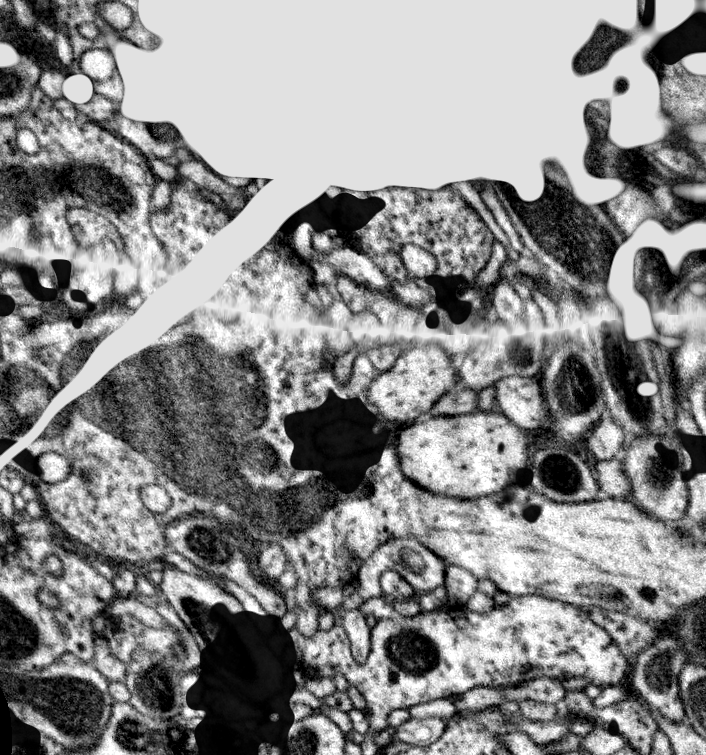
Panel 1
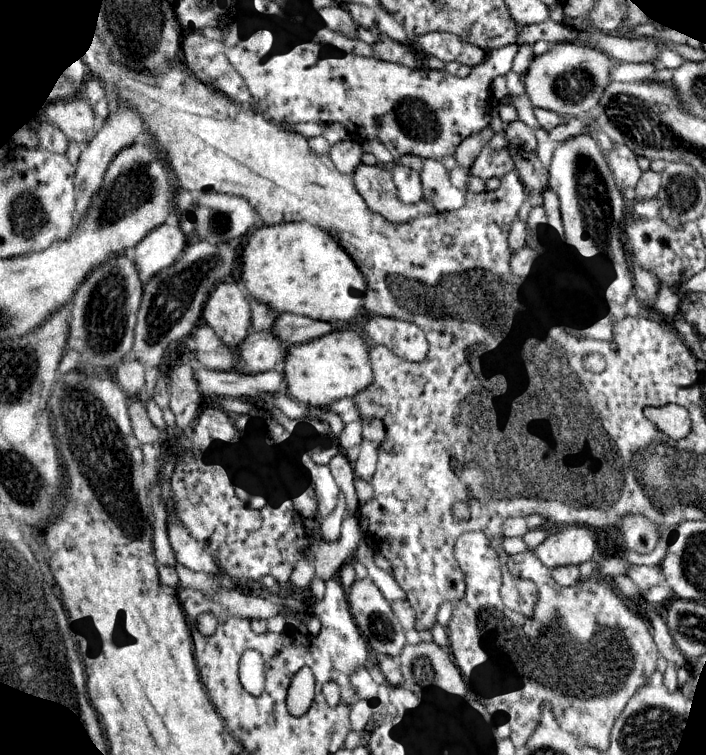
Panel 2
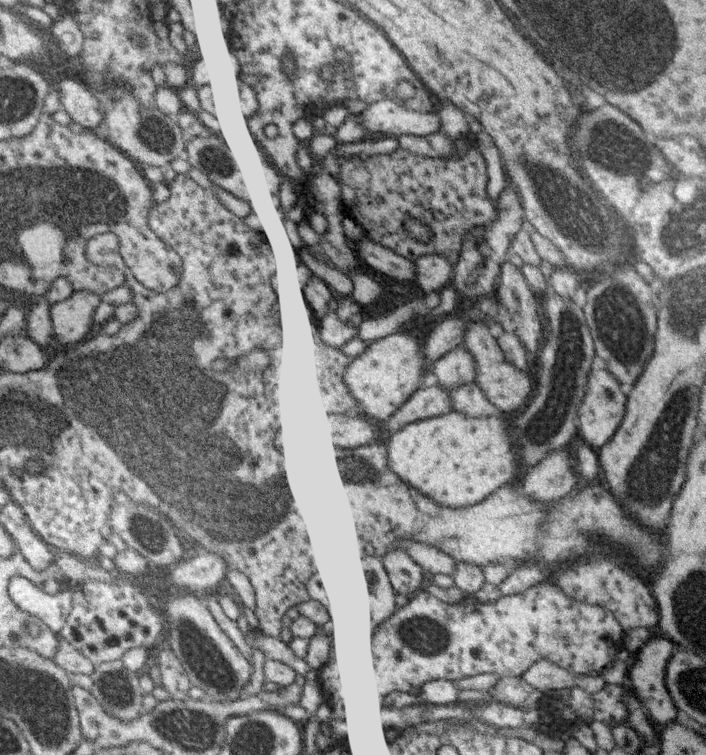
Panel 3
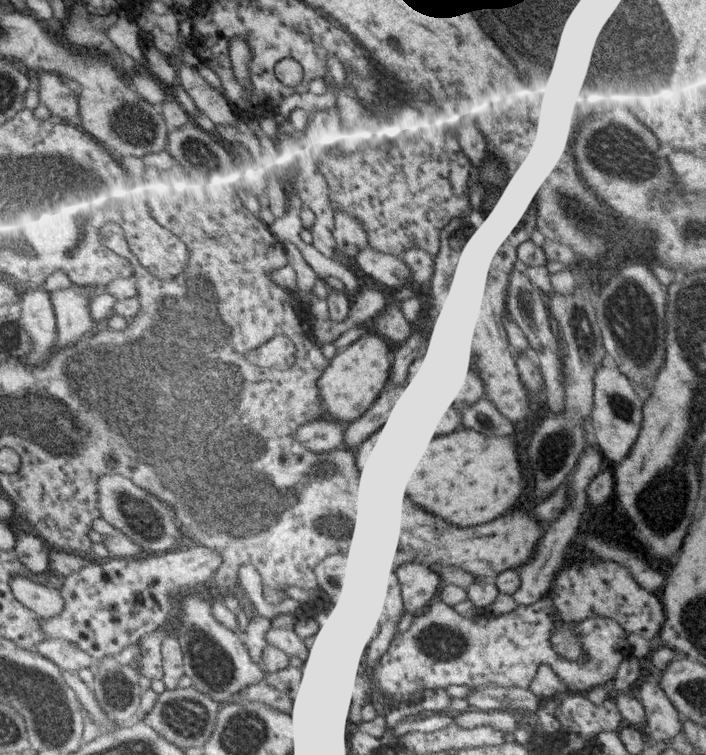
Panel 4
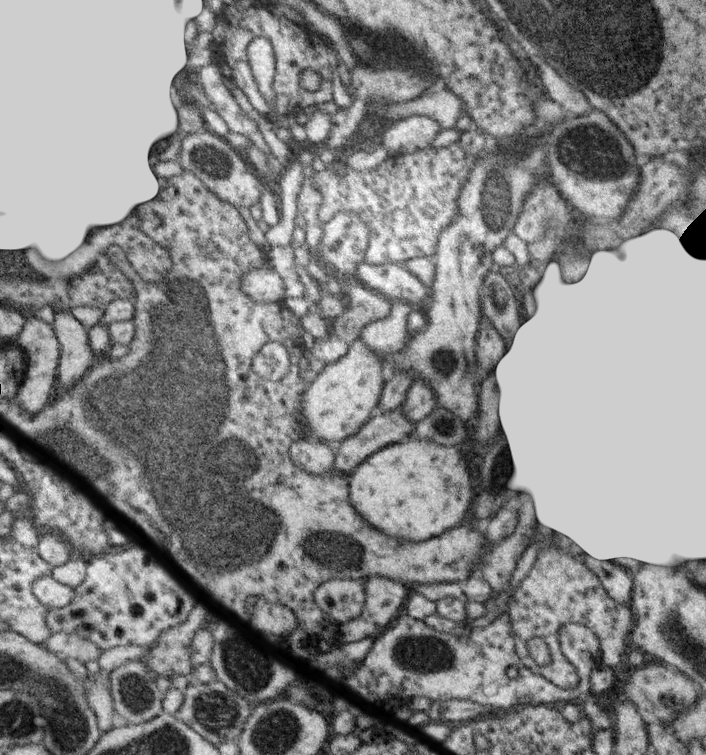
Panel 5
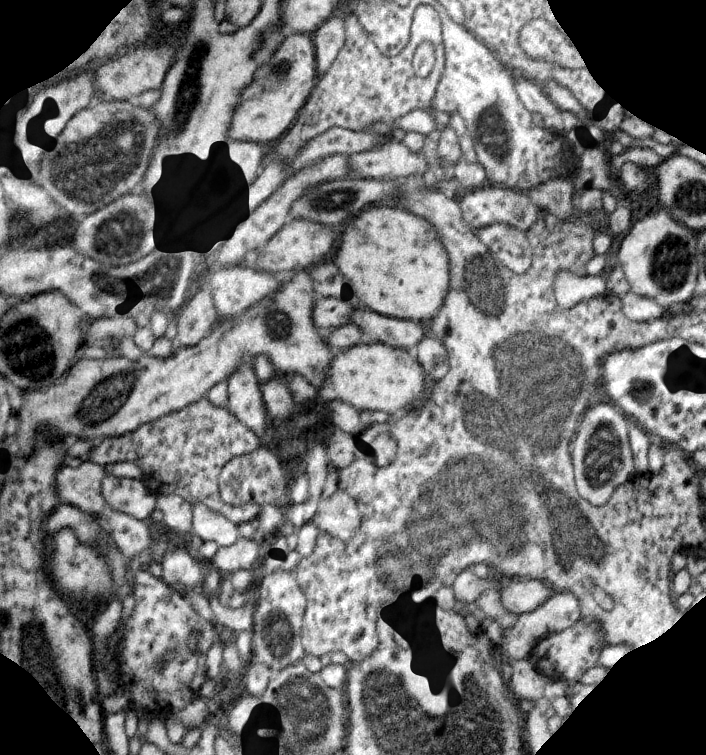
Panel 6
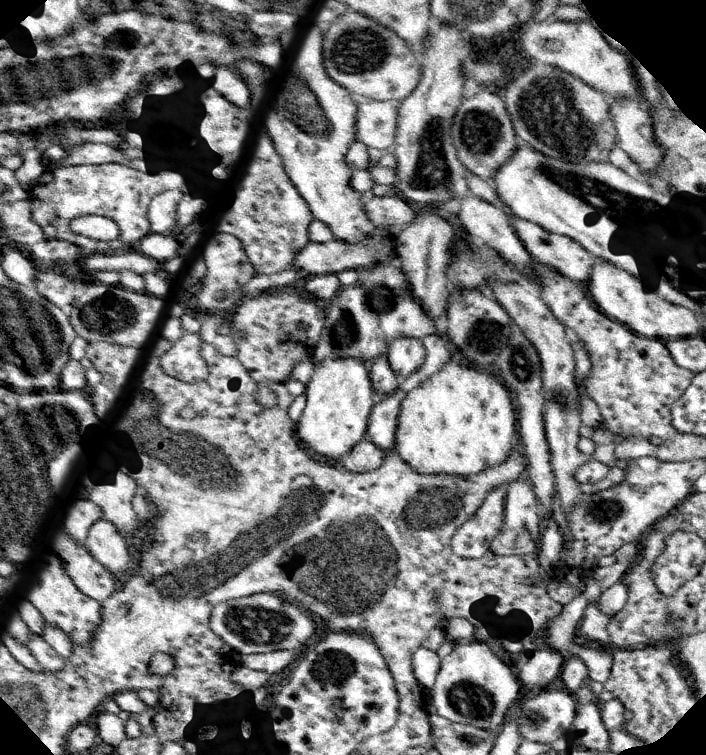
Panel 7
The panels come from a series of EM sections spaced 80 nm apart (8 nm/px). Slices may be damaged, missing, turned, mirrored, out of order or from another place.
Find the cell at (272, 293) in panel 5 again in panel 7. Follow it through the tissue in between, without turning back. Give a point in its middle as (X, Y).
(184, 361)

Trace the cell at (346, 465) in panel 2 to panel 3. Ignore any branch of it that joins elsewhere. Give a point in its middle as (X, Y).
(339, 284)

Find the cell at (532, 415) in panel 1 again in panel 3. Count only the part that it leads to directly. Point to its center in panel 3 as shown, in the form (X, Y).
(507, 387)

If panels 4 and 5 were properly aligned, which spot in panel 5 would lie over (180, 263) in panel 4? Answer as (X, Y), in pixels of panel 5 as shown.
(176, 276)

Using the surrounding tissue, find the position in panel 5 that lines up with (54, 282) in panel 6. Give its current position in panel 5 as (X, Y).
(619, 217)

